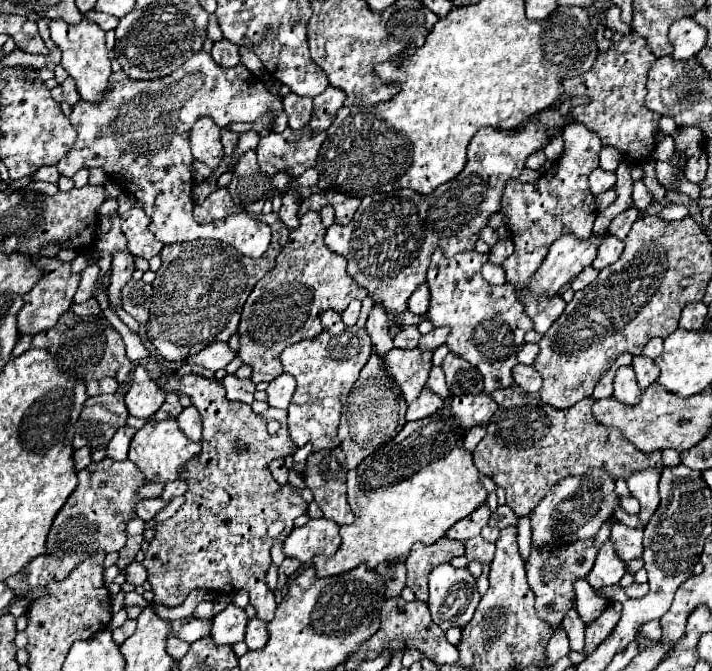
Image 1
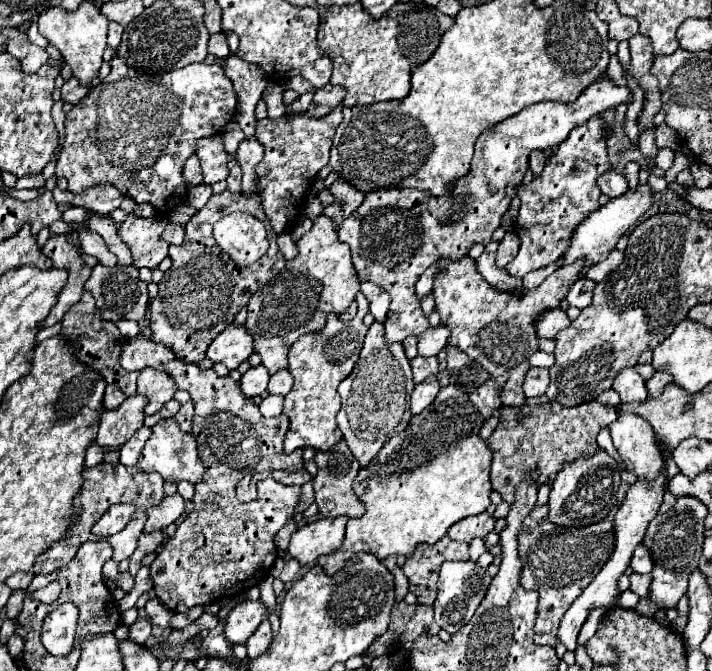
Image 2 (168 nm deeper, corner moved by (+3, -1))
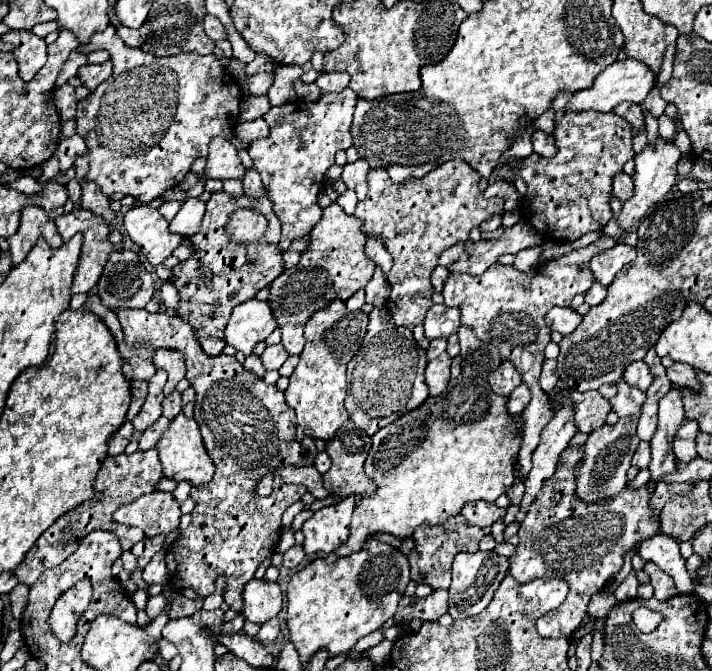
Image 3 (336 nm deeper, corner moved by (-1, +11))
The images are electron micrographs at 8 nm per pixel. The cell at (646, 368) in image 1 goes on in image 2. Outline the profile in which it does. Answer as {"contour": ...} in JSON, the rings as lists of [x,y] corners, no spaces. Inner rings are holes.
{"contour":[[[654,372],[654,376],[652,376],[650,380],[646,380],[648,396],[656,398],[656,396],[662,392],[662,388],[664,388],[666,384],[670,384],[670,382],[672,382],[672,376],[668,376],[668,372]]]}

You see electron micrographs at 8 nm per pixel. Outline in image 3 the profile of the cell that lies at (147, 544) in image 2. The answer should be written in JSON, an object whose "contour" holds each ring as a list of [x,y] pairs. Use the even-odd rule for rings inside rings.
{"contour":[[[154,536],[152,540],[146,540],[146,548],[144,548],[144,554],[138,558],[138,568],[142,570],[156,552],[160,550],[166,550],[166,542],[164,542],[164,536]]]}

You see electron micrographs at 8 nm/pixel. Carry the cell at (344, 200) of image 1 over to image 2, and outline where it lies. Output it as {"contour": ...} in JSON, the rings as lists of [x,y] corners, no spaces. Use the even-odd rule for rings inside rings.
{"contour":[[[336,180],[328,190],[336,198],[336,202],[342,206],[342,216],[344,218],[348,218],[364,200],[364,194],[356,188],[352,188],[350,184],[346,184],[344,180]]]}

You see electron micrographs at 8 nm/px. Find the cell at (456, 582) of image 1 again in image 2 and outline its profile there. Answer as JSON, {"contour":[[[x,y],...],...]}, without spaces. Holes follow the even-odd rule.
{"contour":[[[444,562],[440,568],[438,582],[436,582],[436,588],[438,588],[438,596],[434,602],[436,624],[442,630],[446,630],[448,634],[454,634],[464,624],[468,624],[470,618],[474,616],[476,608],[480,606],[480,602],[488,590],[490,580],[492,578],[486,574],[486,570],[480,568],[476,562]]]}

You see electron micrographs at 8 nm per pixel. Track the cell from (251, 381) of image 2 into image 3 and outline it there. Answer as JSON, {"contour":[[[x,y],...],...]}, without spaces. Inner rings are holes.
{"contour":[[[276,344],[276,346],[268,346],[260,358],[262,358],[266,370],[278,370],[286,362],[288,356],[290,354],[284,350],[284,346]]]}

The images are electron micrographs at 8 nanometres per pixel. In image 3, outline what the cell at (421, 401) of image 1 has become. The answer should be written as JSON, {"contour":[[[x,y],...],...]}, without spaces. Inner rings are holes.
{"contour":[[[442,352],[436,360],[430,360],[426,366],[426,382],[430,386],[430,396],[438,396],[446,390],[448,380],[450,380],[450,362],[452,358],[448,352]]]}

